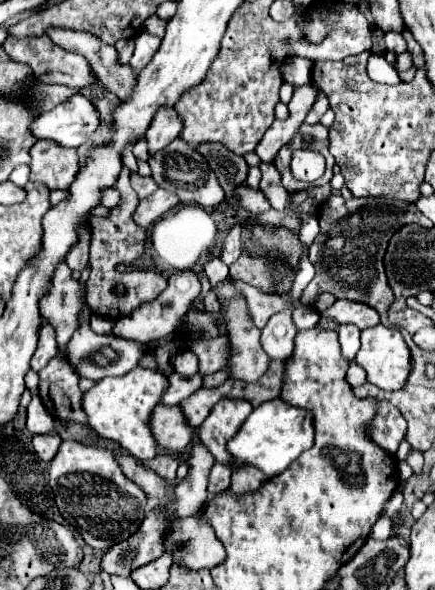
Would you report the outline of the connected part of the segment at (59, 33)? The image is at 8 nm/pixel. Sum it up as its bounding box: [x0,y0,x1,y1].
[47,27,135,101]

